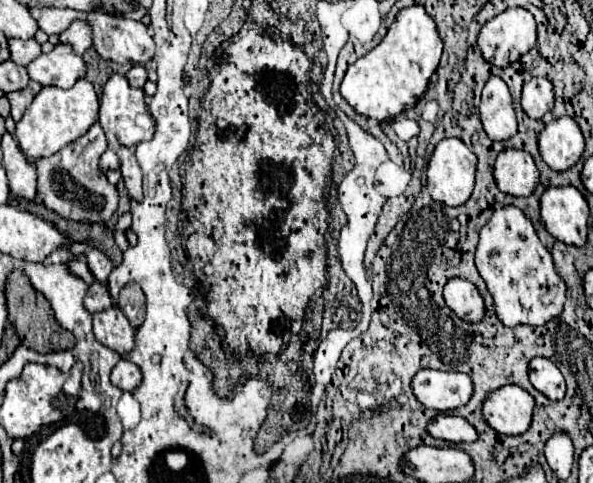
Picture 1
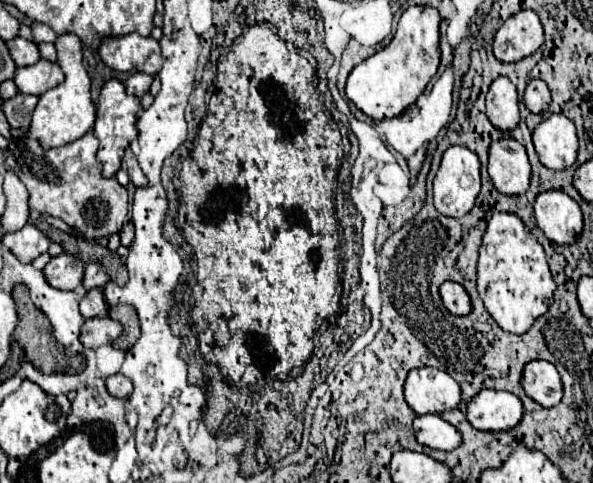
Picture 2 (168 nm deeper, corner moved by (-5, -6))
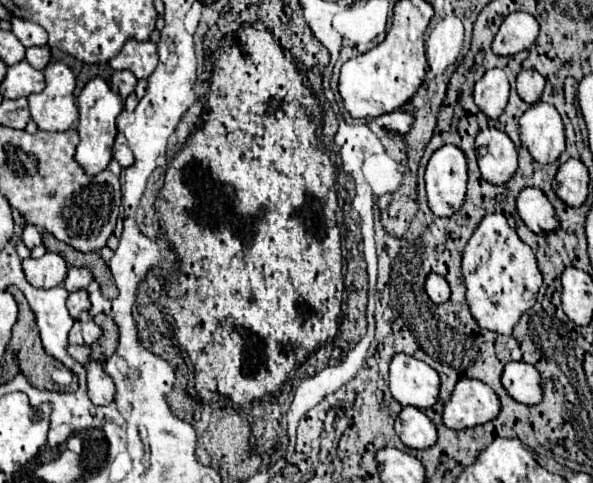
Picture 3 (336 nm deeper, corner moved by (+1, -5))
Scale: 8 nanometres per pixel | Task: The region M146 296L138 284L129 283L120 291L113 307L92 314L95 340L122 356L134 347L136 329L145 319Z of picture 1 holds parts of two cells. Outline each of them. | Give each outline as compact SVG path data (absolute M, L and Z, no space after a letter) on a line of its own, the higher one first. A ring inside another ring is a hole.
M129 283L120 291L117 306L130 322L131 327L138 329L145 319L146 296L138 284Z
M115 303L105 311L92 314L92 330L95 340L116 351L121 357L134 347L136 329L131 327Z

